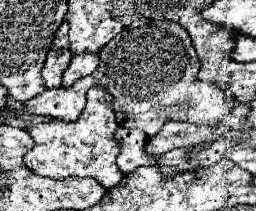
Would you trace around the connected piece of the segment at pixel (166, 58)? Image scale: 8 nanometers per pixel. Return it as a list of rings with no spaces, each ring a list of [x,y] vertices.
[[[140,18],[126,26],[100,52],[100,66],[94,74],[82,78],[72,88],[50,88],[28,100],[18,110],[48,116],[64,122],[80,118],[84,110],[86,90],[90,86],[106,86],[114,96],[116,122],[124,128],[138,128],[146,136],[156,136],[168,120],[190,122],[198,126],[220,126],[230,112],[230,98],[220,86],[200,82],[196,78],[200,60],[194,52],[188,32],[174,22],[150,22]]]

